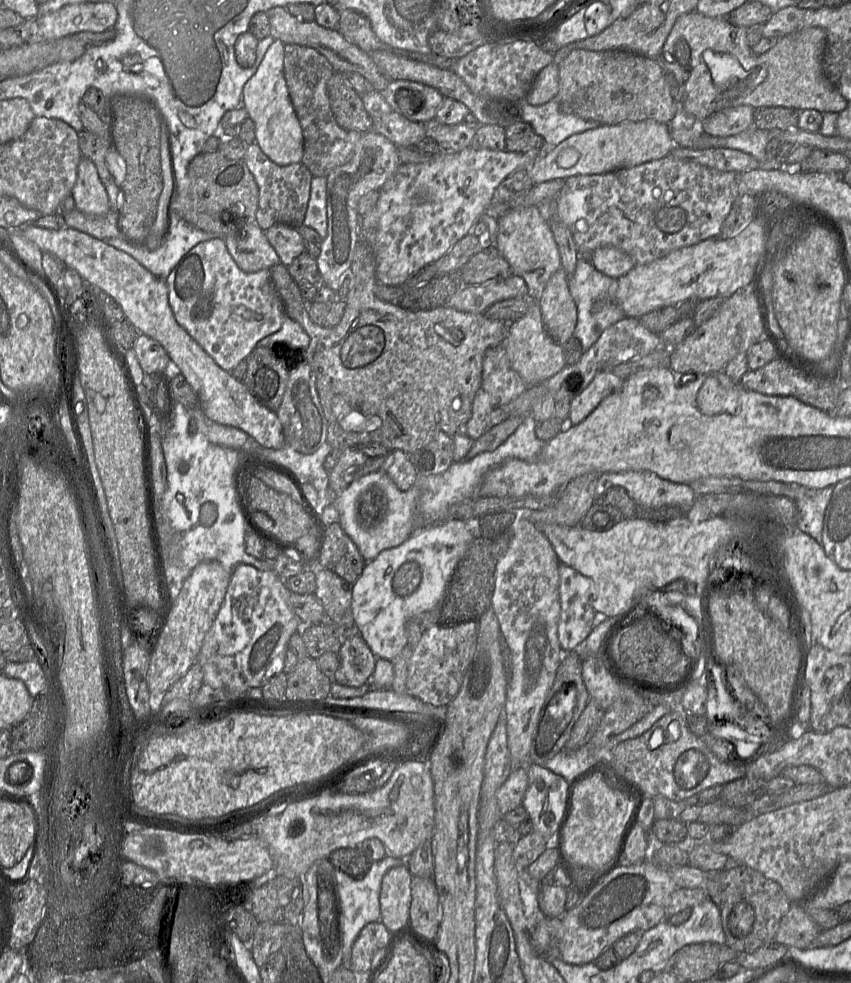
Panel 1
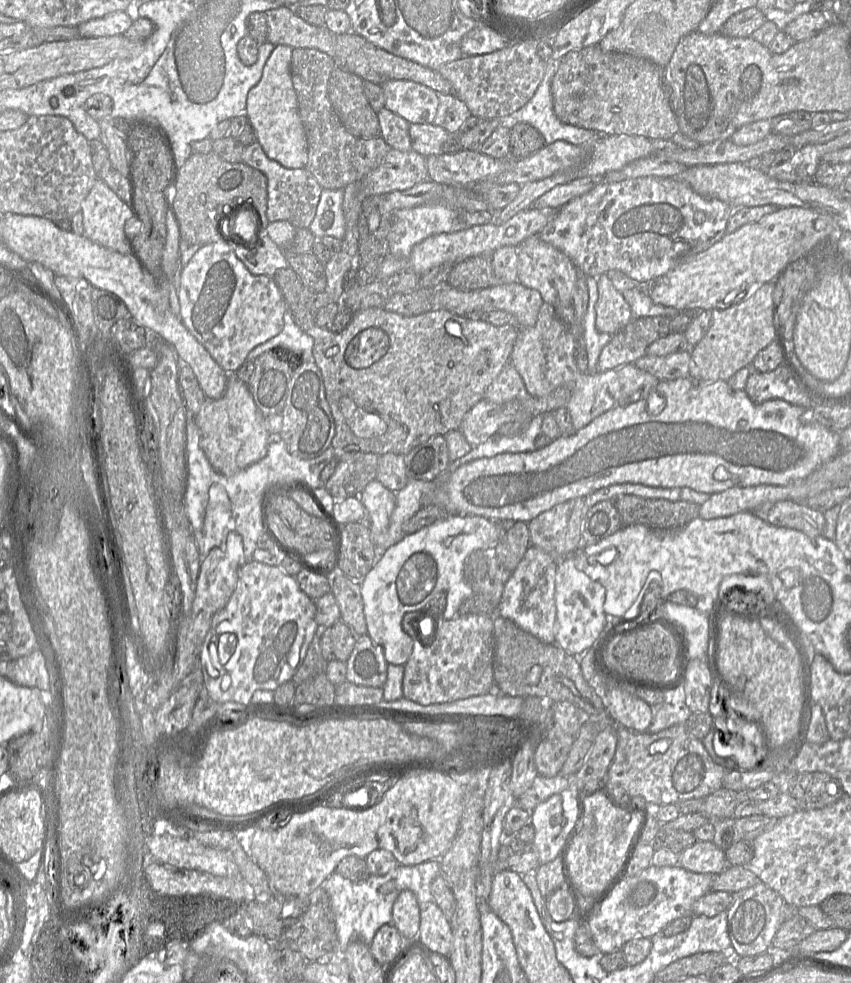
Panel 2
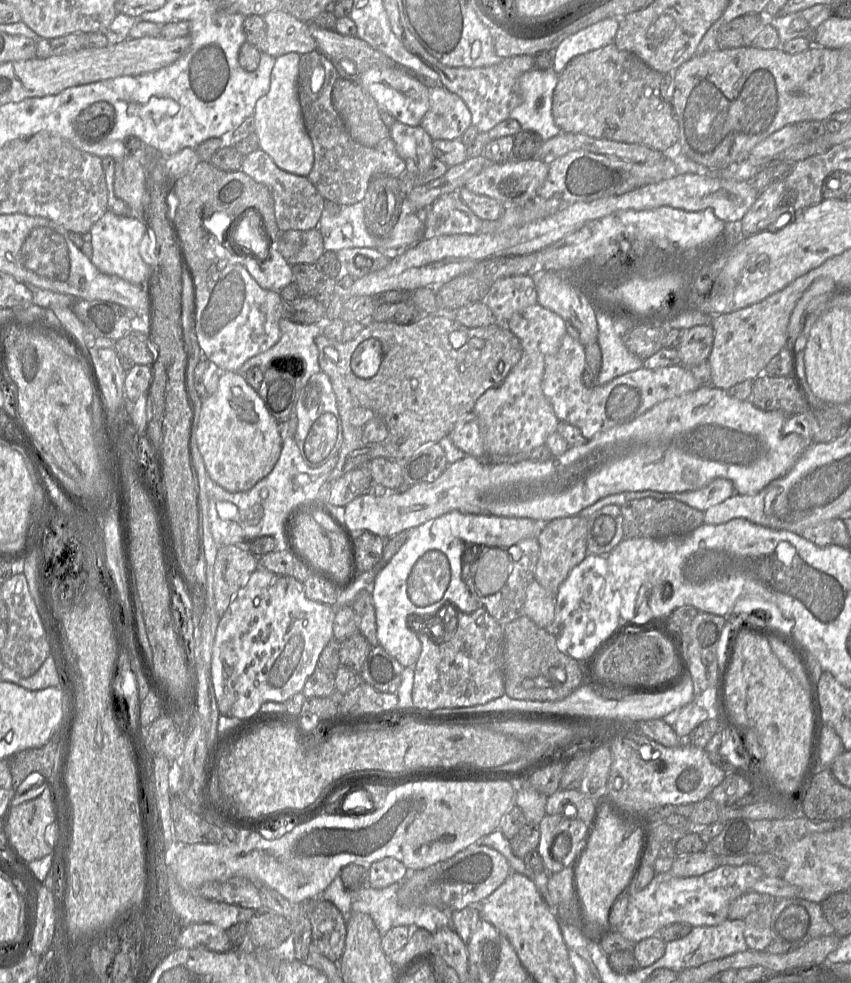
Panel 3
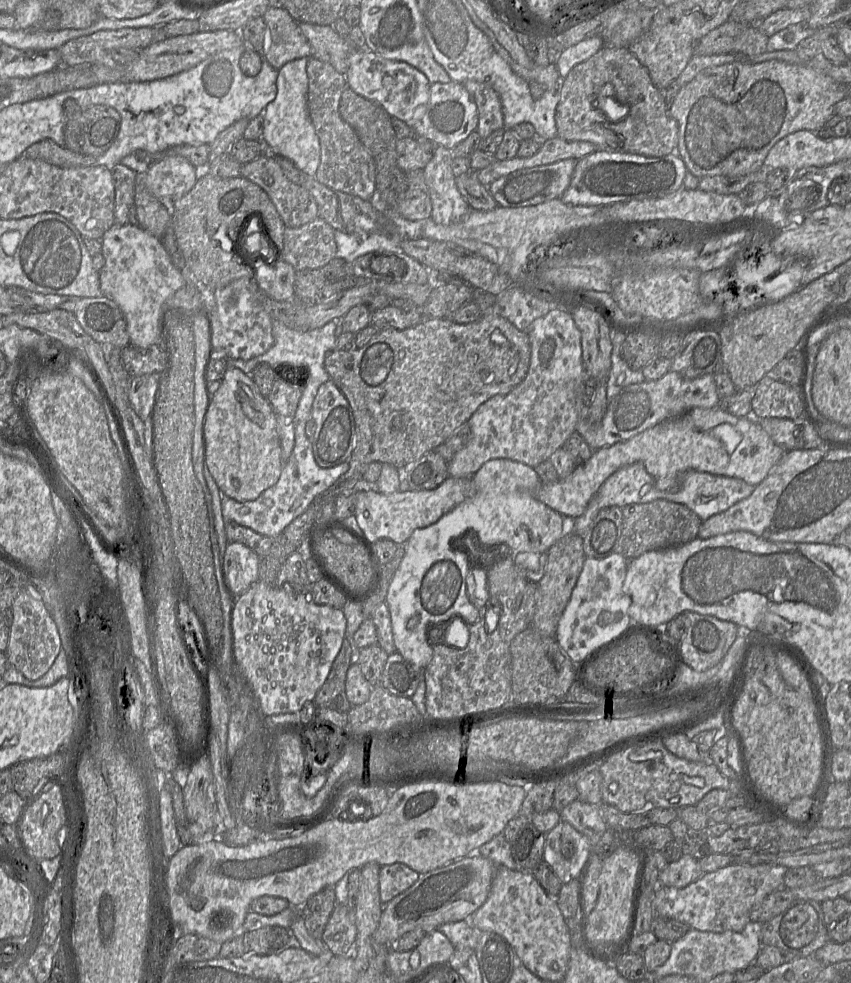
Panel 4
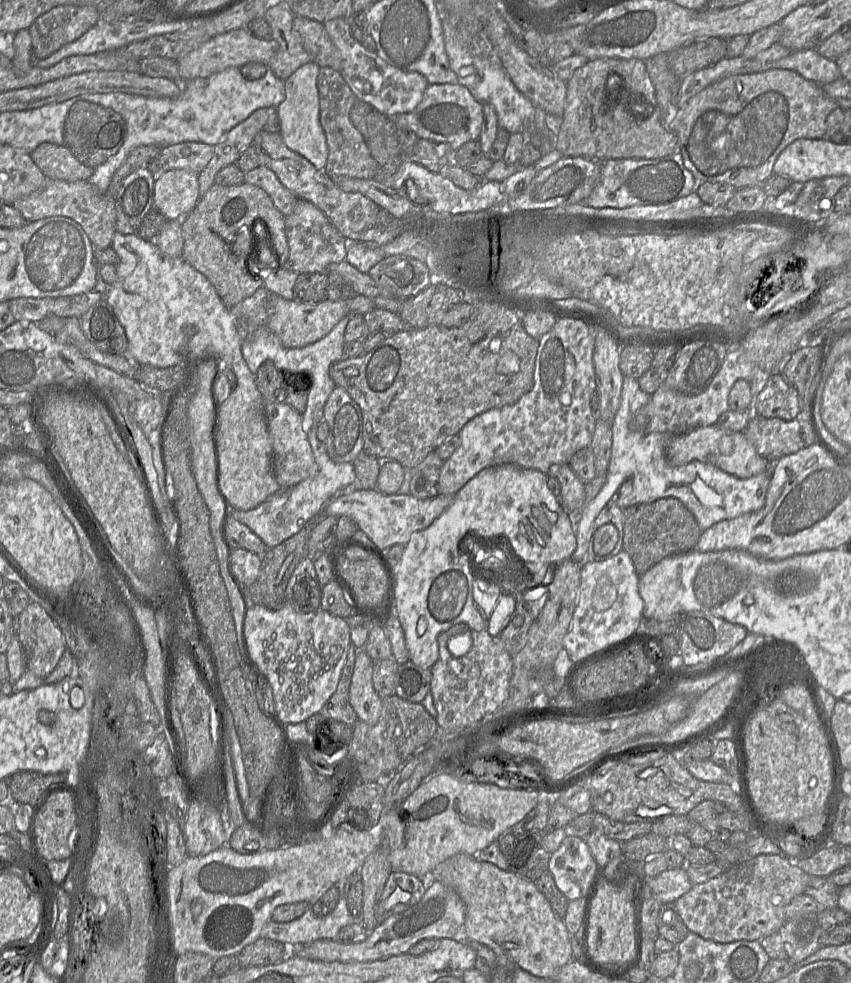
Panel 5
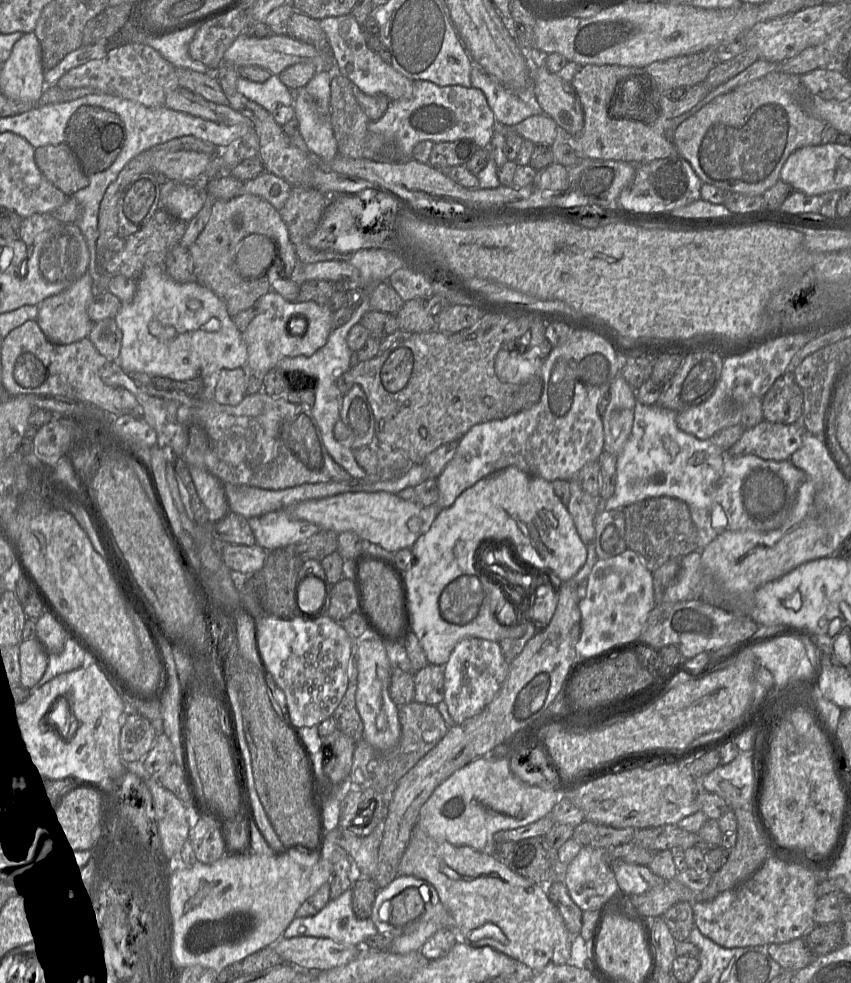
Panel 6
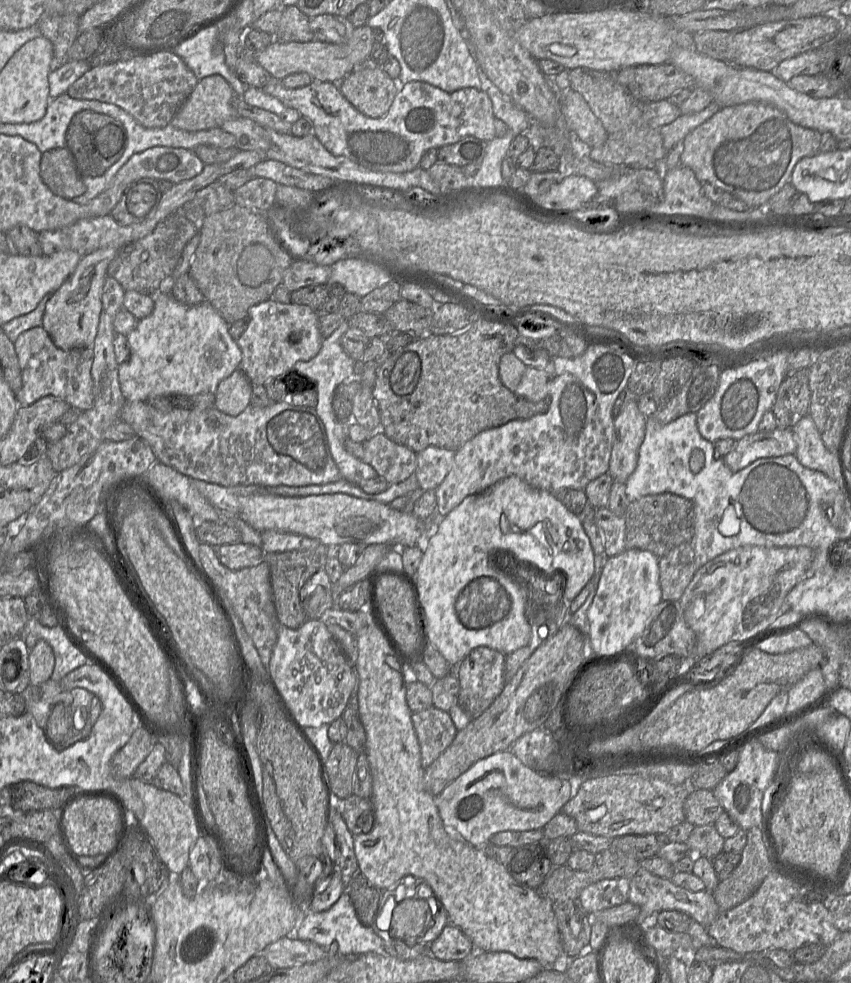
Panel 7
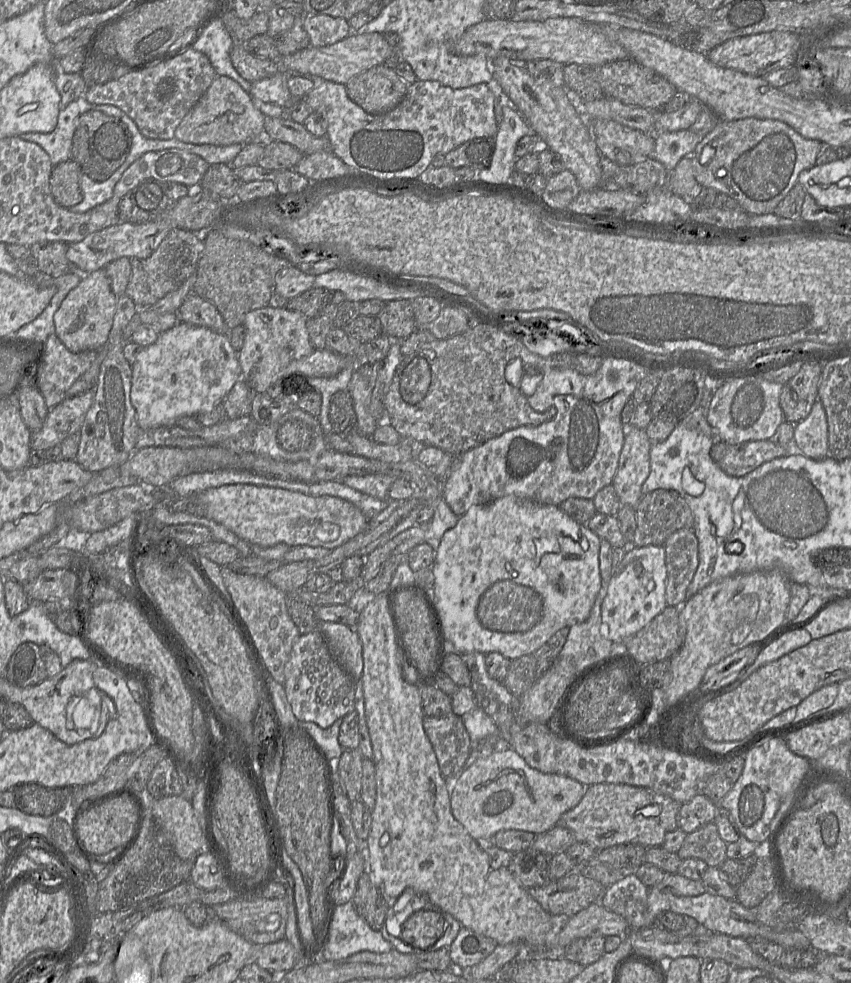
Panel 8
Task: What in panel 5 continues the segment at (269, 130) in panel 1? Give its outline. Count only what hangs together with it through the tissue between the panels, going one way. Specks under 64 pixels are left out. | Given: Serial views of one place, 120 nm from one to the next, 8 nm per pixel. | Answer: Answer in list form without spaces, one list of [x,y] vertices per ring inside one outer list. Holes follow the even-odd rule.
[[[310,61],[299,67],[284,81],[285,99],[277,109],[280,120],[280,135],[289,149],[305,157],[317,170],[324,170],[328,157],[328,146],[320,123],[319,92],[317,77],[320,66]]]

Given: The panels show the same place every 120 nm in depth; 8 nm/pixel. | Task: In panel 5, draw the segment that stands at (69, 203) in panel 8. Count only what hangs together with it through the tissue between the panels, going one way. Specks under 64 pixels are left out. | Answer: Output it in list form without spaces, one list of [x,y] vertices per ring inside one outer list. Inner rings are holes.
[[[44,142],[31,153],[31,159],[47,179],[74,182],[88,180],[94,169],[83,165],[65,145]]]

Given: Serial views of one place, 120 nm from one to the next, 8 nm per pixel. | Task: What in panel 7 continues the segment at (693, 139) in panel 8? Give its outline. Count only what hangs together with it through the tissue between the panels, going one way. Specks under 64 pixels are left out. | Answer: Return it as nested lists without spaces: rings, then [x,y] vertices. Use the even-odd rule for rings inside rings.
[[[713,101],[698,113],[681,115],[670,124],[662,126],[659,131],[666,152],[682,142],[689,132],[710,119],[719,109],[720,106]]]

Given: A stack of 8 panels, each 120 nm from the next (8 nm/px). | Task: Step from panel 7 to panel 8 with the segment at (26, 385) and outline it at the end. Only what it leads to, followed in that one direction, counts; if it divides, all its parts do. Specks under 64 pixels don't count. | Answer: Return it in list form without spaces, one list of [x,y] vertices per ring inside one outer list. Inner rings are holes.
[[[56,334],[48,336],[42,343],[44,355],[34,385],[50,410],[67,397],[69,388],[90,368],[98,351],[73,353]]]

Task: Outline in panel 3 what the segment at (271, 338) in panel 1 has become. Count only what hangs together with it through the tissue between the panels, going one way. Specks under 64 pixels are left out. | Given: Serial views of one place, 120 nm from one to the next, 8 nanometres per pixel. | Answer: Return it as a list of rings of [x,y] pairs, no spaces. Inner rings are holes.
[[[282,317],[279,326],[281,330],[279,341],[267,351],[248,359],[237,372],[244,375],[253,367],[259,367],[263,372],[272,361],[283,361],[279,366],[300,367],[300,371],[304,371],[300,375],[303,388],[312,375],[321,371],[315,338],[323,334],[323,323],[297,324]]]

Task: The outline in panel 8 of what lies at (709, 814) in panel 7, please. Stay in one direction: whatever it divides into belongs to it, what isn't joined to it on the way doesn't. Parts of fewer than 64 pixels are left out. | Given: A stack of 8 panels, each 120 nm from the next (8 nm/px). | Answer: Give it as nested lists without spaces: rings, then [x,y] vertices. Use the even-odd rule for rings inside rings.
[[[703,794],[683,803],[678,812],[678,828],[687,834],[713,822],[717,805]]]

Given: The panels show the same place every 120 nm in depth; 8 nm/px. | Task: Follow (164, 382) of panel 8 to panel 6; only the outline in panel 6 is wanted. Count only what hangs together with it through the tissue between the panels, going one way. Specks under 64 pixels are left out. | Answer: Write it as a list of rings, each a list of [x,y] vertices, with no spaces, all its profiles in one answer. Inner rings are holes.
[[[162,266],[145,267],[141,276],[136,281],[137,289],[131,302],[122,303],[120,310],[114,317],[118,328],[122,332],[122,346],[118,359],[119,366],[126,372],[139,372],[153,376],[166,377],[175,381],[188,381],[203,379],[216,371],[223,369],[246,368],[247,366],[247,347],[242,338],[242,333],[237,329],[232,317],[228,314],[226,304],[222,298],[209,288],[203,286],[196,280],[187,283],[178,283],[171,279]]]

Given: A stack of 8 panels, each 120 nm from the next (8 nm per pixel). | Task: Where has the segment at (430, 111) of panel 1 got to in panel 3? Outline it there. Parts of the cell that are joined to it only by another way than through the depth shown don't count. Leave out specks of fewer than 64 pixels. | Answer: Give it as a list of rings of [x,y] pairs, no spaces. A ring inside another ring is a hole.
[[[371,67],[359,78],[360,85],[397,121],[419,126],[429,110],[429,87],[402,67]]]

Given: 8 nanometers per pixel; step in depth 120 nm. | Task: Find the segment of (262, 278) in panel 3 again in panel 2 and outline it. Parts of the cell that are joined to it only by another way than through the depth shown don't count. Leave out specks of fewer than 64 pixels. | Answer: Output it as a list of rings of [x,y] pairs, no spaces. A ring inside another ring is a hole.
[[[258,214],[258,239],[256,241],[257,247],[253,249],[248,249],[241,244],[238,244],[233,239],[234,243],[231,243],[231,247],[235,252],[236,257],[246,266],[249,272],[253,275],[266,275],[271,276],[275,274],[275,272],[282,268],[289,267],[288,264],[288,255],[281,250],[269,237],[266,232],[266,228],[259,223],[259,214]]]

